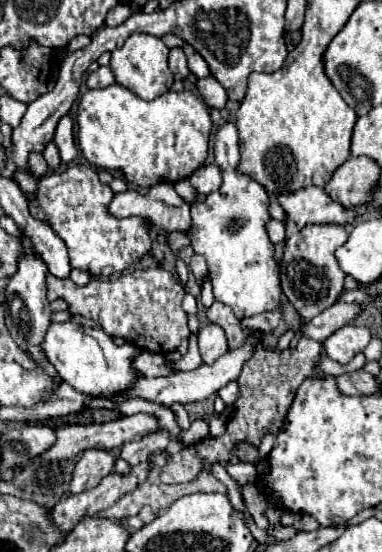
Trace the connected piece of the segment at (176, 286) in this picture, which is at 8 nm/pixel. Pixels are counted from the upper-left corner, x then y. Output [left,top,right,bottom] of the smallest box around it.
[46,268,190,354]

